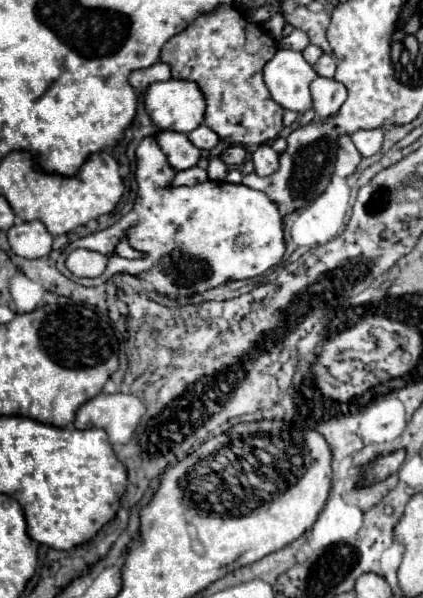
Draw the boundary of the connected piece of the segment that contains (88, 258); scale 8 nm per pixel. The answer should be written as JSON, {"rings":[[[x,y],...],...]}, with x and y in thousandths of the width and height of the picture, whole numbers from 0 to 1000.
{"rings":[[[173,418],[158,428],[158,448],[177,458],[177,462],[239,462],[248,445],[253,445],[253,428],[234,425],[234,421],[215,421],[215,418]]]}

